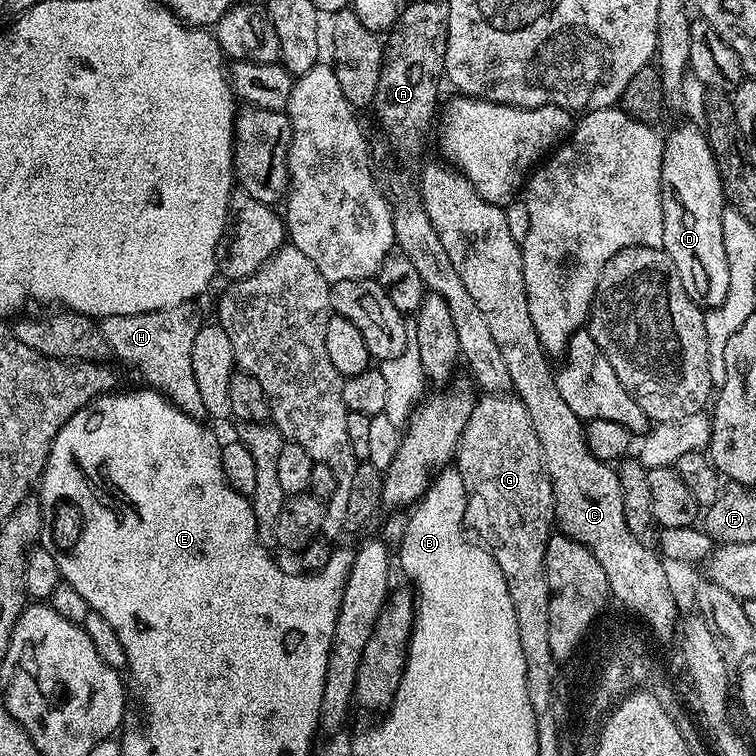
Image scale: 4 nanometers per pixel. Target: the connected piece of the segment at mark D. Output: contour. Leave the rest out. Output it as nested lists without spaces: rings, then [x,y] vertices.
[[[683,122],[672,133],[664,136],[662,154],[662,247],[664,253],[674,262],[682,286],[692,301],[705,310],[717,308],[730,290],[730,262],[726,262],[726,246],[722,243],[722,214],[726,207],[724,187],[714,154],[708,145],[704,129]]]

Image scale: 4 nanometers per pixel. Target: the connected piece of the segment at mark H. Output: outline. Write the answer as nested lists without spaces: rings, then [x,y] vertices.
[[[189,302],[178,306],[166,306],[162,310],[150,310],[142,314],[118,314],[99,321],[102,338],[106,338],[109,353],[128,364],[140,367],[140,376],[153,392],[160,392],[164,399],[190,418],[203,421],[208,416],[206,406],[194,379],[194,334],[202,327],[199,303]]]

